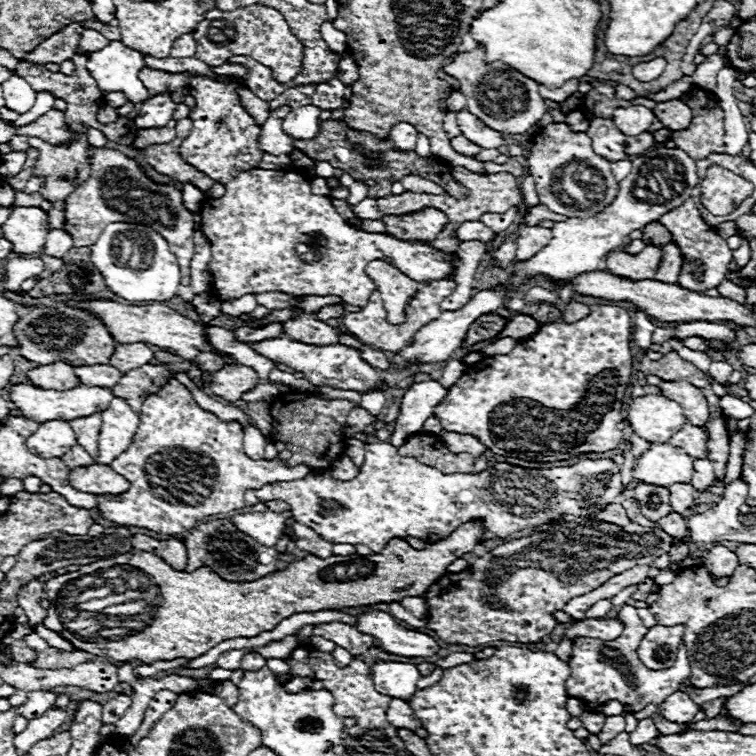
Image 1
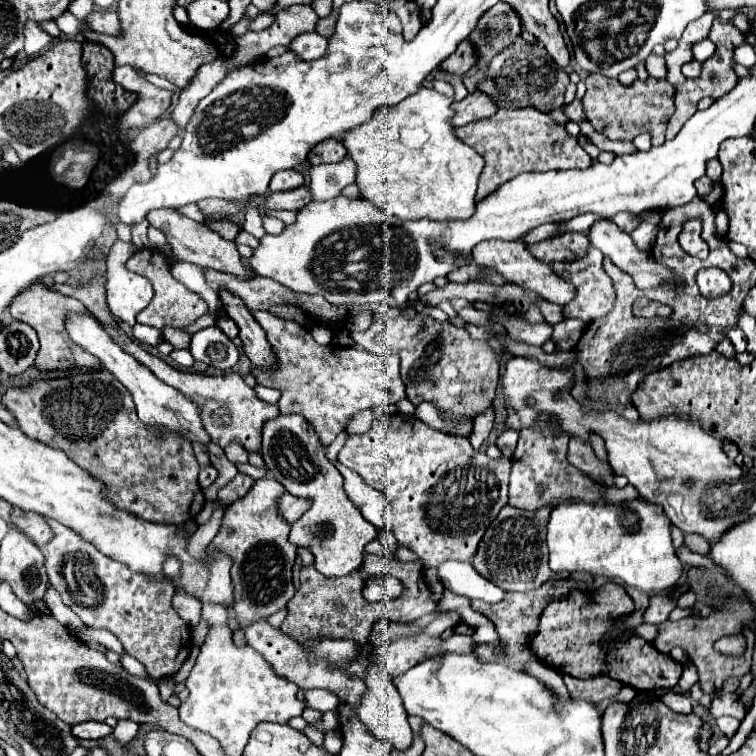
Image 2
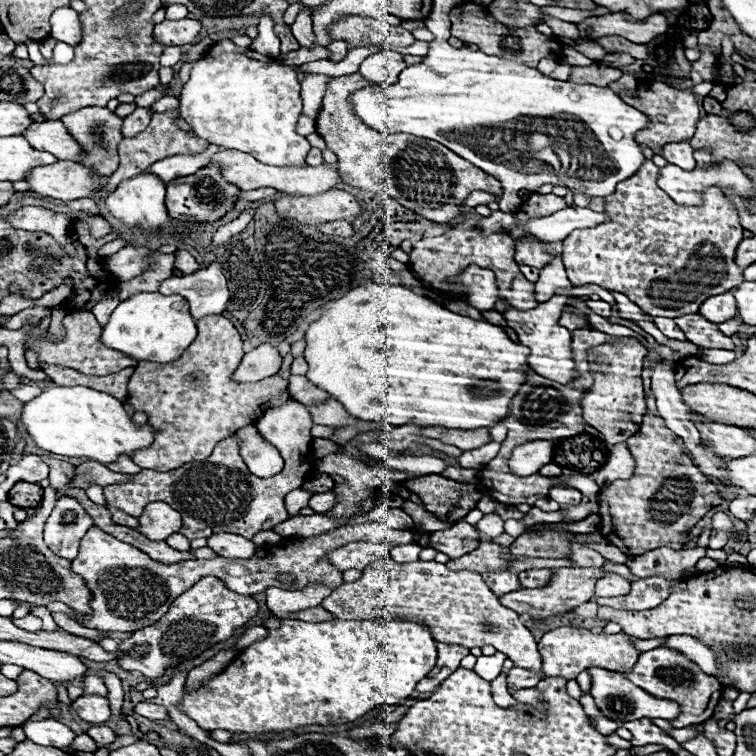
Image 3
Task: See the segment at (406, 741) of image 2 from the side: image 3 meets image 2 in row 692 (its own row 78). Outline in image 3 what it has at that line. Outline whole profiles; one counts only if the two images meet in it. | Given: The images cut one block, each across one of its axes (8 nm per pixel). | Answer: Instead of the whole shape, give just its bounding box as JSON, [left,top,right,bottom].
[360,50,406,84]

